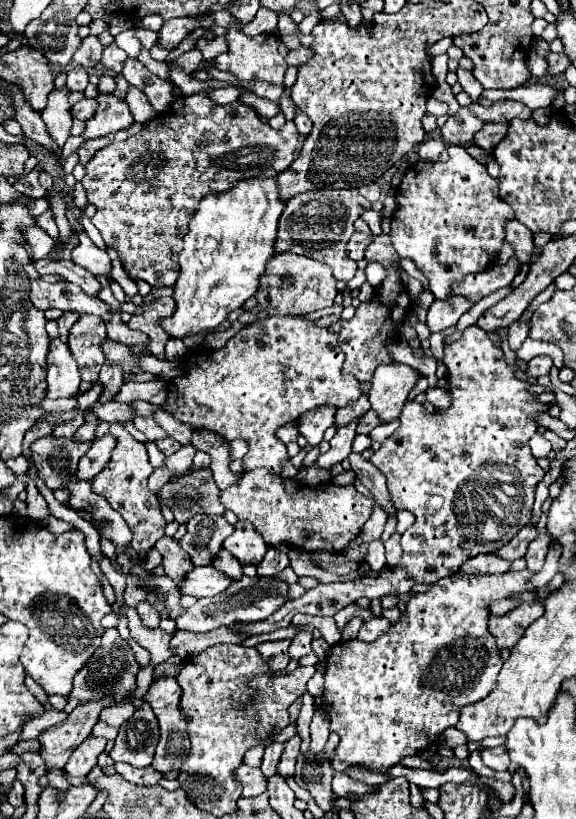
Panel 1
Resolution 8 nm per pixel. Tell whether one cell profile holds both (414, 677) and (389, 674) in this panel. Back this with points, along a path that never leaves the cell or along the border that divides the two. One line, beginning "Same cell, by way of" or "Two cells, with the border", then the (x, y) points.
Same cell, by way of (401, 669)

